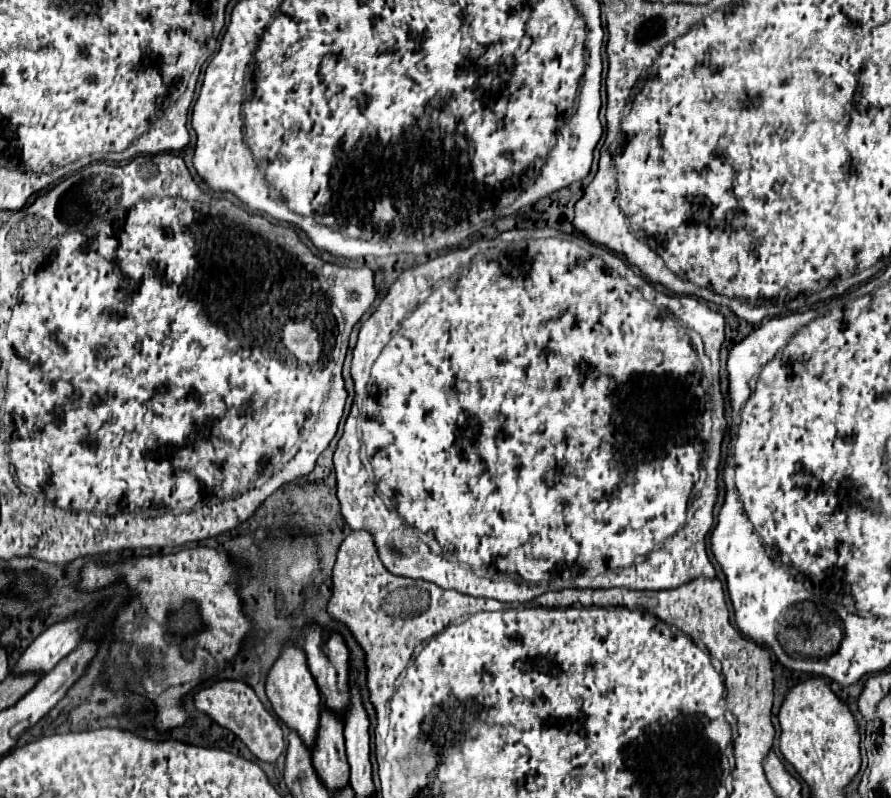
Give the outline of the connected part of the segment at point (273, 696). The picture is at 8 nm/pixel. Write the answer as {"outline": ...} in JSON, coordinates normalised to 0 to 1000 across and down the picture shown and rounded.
{"outline":[[[320,810],[315,815],[315,825],[304,835],[297,855],[297,867],[302,880],[306,882],[309,895],[336,922],[342,927],[342,932],[349,937],[354,932],[354,917],[358,905],[358,890],[360,890],[360,870],[356,865],[356,857],[351,855],[351,845],[347,845],[345,825],[340,812],[333,815],[333,810]]]}

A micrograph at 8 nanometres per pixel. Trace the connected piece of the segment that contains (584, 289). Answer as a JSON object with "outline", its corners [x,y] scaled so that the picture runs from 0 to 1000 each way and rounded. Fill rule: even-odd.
{"outline":[[[574,288],[560,293],[556,301],[540,303],[540,318],[535,318],[538,313],[533,306],[517,311],[522,323],[526,323],[526,318],[533,321],[506,348],[502,343],[502,318],[490,321],[479,331],[459,336],[437,361],[434,371],[428,376],[421,391],[405,406],[403,426],[396,439],[394,474],[398,479],[398,491],[410,491],[410,479],[414,479],[414,491],[405,511],[405,551],[401,544],[401,514],[396,514],[387,529],[385,546],[380,549],[374,571],[378,594],[378,624],[383,629],[383,644],[387,654],[396,664],[414,664],[419,669],[428,704],[446,722],[473,724],[495,737],[506,737],[526,747],[553,749],[560,754],[594,754],[609,742],[625,737],[744,739],[762,737],[787,722],[802,724],[802,712],[796,704],[791,674],[800,659],[805,589],[793,589],[791,554],[800,541],[798,506],[807,491],[807,436],[814,426],[814,401],[807,391],[798,391],[791,378],[776,371],[749,371],[737,366],[733,356],[724,353],[722,348],[717,348],[717,353],[710,358],[710,341],[701,338],[704,333],[690,318],[659,303],[657,298],[643,298],[636,293],[627,296],[630,298],[598,298],[582,288]],[[778,419],[785,419],[785,426],[778,426]],[[728,549],[731,571],[726,576]],[[405,554],[410,556],[412,576],[419,584],[423,612],[414,604],[414,594],[407,586],[403,571]]]}

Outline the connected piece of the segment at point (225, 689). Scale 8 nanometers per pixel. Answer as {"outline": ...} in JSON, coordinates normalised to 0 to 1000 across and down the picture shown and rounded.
{"outline":[[[270,852],[239,855],[237,860],[220,866],[215,872],[215,877],[223,892],[232,892],[232,897],[239,905],[244,905],[246,910],[259,915],[264,922],[268,922],[291,952],[309,955],[313,950],[313,945],[318,942],[320,930],[318,930],[318,920],[315,920],[315,910],[313,910],[311,900],[306,900],[300,892],[300,887],[288,875],[284,862],[277,860],[275,855],[270,855]]]}

